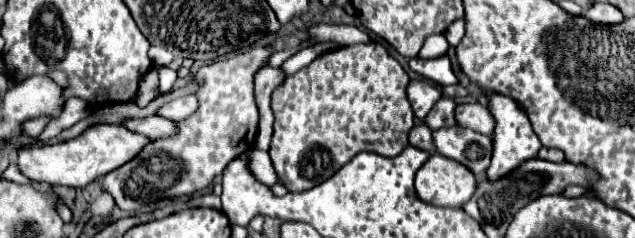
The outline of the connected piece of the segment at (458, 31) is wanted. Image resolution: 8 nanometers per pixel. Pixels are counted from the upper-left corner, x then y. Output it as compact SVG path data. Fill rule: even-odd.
M462 22L450 24L448 30L444 32L444 36L446 36L446 40L448 40L452 46L456 46L456 44L460 43L460 38L464 36L464 24L462 24Z

